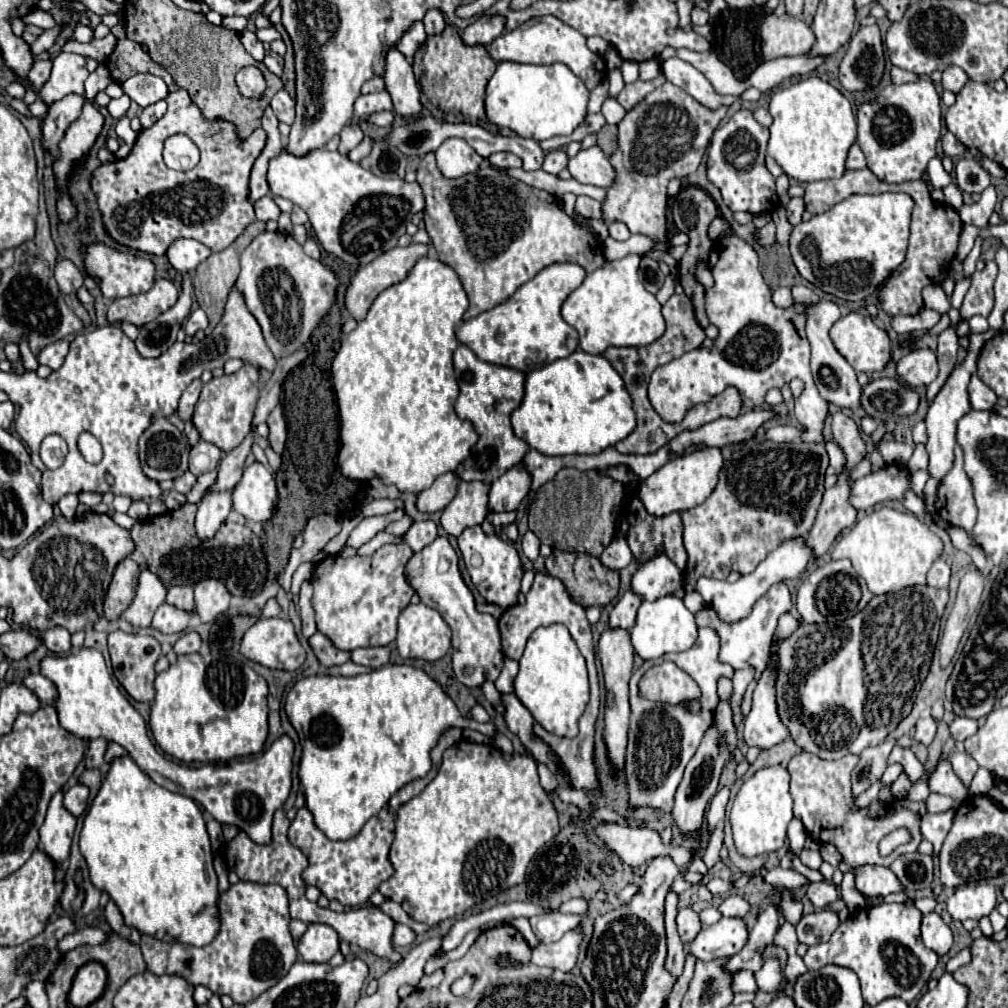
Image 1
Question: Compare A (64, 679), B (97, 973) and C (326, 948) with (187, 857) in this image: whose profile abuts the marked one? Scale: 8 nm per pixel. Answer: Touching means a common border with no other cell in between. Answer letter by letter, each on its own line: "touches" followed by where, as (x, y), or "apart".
A: touches (165, 787)
B: apart
C: apart

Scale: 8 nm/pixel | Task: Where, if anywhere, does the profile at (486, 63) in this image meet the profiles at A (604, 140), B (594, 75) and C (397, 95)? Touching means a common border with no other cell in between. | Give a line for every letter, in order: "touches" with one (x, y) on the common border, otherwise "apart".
A: apart
B: touches (490, 56)
C: touches (418, 86)

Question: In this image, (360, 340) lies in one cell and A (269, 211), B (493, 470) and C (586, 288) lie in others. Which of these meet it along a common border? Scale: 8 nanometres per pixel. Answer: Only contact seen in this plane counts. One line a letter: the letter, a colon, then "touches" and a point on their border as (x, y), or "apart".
A: apart
B: touches (457, 414)
C: apart

